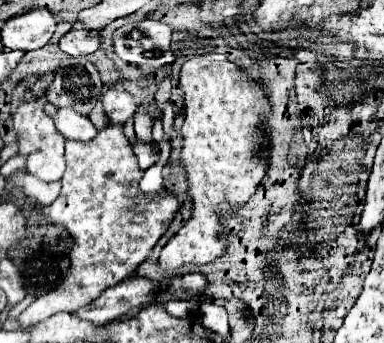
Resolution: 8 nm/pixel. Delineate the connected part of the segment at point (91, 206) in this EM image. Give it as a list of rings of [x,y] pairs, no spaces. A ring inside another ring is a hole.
[[[118,82],[116,88],[108,90],[102,96],[102,104],[104,104],[104,112],[108,114],[108,128],[102,128],[98,132],[98,136],[90,142],[66,140],[66,172],[62,176],[62,192],[56,198],[56,202],[46,208],[46,214],[50,216],[52,224],[64,226],[74,238],[74,246],[70,252],[72,266],[68,268],[66,278],[62,280],[62,284],[58,288],[50,290],[48,294],[38,296],[34,300],[34,304],[30,304],[20,314],[20,318],[18,318],[20,326],[38,324],[56,312],[76,312],[78,308],[96,300],[106,288],[116,286],[124,278],[132,276],[134,270],[150,256],[156,242],[164,236],[170,222],[174,220],[174,214],[182,208],[182,202],[174,194],[170,194],[164,186],[156,194],[144,194],[138,186],[144,172],[140,170],[138,160],[132,154],[130,140],[124,136],[123,132],[123,124],[130,121],[138,109],[134,96],[124,90],[122,82]]]

